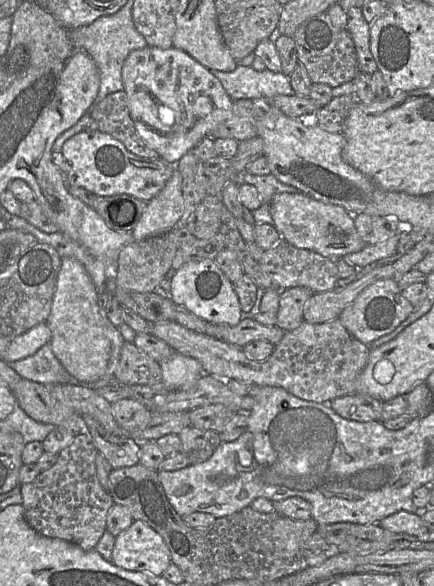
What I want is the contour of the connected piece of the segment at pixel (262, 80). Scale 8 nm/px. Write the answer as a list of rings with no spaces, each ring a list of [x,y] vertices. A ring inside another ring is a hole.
[[[237,65],[232,72],[211,70],[232,100],[271,98],[276,95],[295,95],[289,76],[269,69],[255,70],[252,66]]]

